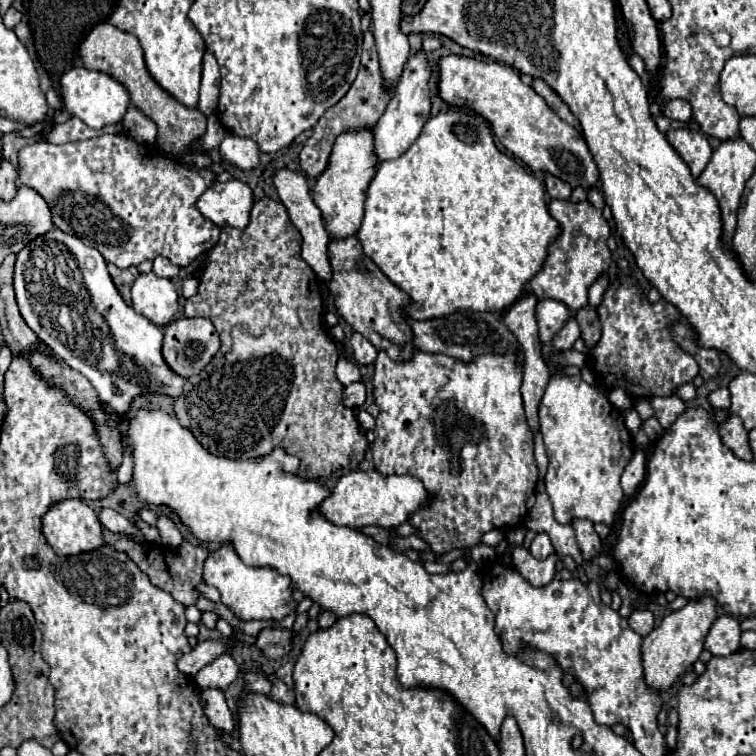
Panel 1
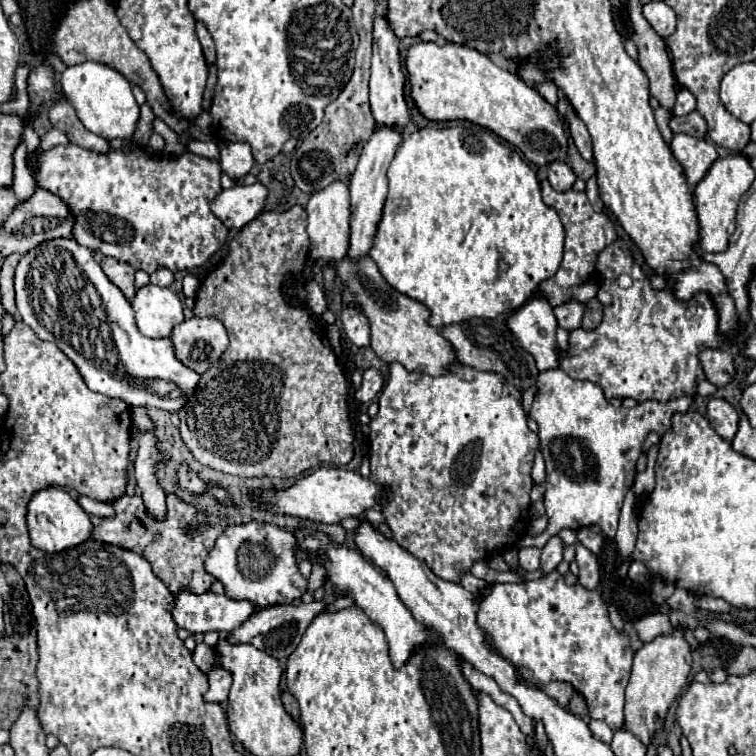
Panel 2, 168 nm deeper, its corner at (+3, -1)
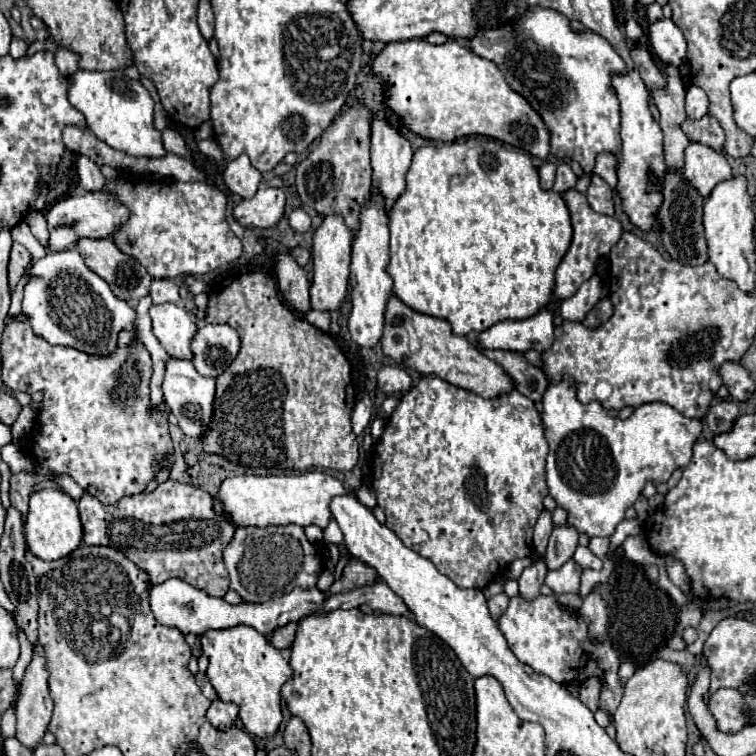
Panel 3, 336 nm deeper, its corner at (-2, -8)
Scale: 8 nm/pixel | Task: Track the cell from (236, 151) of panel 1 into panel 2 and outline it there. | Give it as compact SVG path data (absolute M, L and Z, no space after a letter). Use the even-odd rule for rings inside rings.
M215 139L215 143L219 147L221 169L231 179L239 179L239 177L247 175L251 171L251 167L255 165L249 143L231 143L231 141L219 141L219 139Z

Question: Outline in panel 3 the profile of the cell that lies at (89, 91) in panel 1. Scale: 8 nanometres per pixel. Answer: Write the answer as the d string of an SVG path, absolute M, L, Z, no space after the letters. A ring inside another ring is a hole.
M78 70L74 76L70 76L68 100L84 114L88 128L98 136L98 140L106 142L108 146L140 158L166 156L162 132L154 128L154 100L150 92L138 80L128 78L122 70Z

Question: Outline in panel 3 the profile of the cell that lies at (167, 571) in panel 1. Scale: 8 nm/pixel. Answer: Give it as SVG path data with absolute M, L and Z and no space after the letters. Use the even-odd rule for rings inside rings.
M174 480L162 482L154 492L126 496L116 504L102 504L92 494L84 492L78 500L84 544L110 546L144 570L152 584L162 584L168 578L180 578L210 596L224 598L228 578L222 560L224 548L234 536L234 526L224 516L212 510L212 496L192 484Z

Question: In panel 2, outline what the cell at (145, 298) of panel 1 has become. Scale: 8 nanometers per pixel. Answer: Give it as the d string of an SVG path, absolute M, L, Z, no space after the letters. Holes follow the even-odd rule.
M147 283L137 289L131 305L145 337L169 337L171 329L183 321L183 303L169 287Z

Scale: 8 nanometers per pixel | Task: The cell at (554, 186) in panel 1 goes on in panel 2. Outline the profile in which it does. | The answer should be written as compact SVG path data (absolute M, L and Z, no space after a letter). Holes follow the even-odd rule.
M551 163L549 165L549 183L555 191L559 191L559 193L569 191L573 187L575 179L577 177L567 163Z

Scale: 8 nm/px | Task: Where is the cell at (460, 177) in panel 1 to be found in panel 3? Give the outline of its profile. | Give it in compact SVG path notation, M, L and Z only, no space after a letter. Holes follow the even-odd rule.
M470 136L414 152L408 188L390 212L390 264L394 294L412 310L450 322L454 334L484 332L502 320L524 320L546 308L554 272L572 242L570 212L562 194L542 190L530 154L504 142Z

